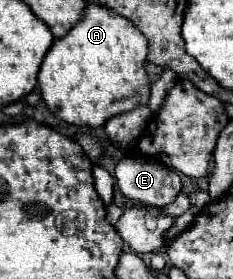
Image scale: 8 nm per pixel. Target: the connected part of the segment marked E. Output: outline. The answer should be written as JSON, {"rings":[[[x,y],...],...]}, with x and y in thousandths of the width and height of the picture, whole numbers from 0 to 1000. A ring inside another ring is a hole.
{"rings":[[[549,559],[506,581],[489,631],[541,710],[627,738],[712,738],[781,681],[773,631],[670,573]]]}

